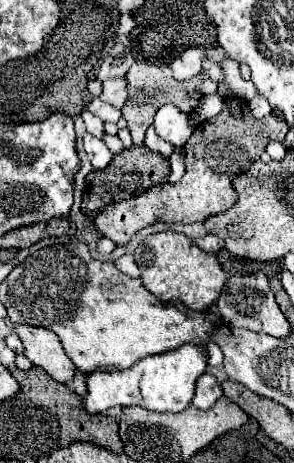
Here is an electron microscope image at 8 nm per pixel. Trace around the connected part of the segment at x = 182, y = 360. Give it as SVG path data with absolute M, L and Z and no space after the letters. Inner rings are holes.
M183 343L181 347L161 353L149 355L139 359L127 369L119 371L93 371L87 375L87 395L85 409L89 413L103 413L113 405L141 405L145 409L157 413L181 413L185 407L191 405L195 383L205 373L207 367L207 351L203 345Z

